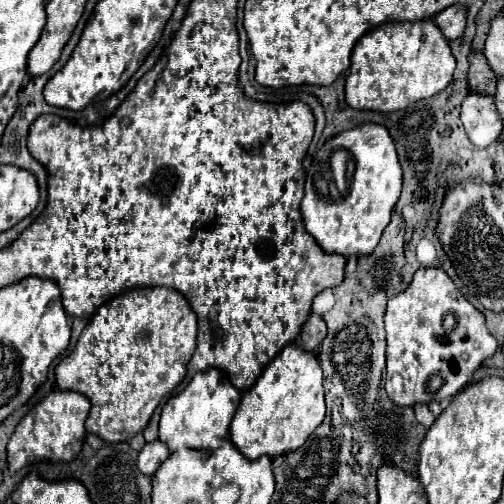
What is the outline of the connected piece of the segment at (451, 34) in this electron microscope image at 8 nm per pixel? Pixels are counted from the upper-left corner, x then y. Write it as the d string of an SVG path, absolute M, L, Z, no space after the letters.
M458 2L458 4L442 10L440 14L436 14L432 20L442 30L446 40L460 38L466 28L466 4Z

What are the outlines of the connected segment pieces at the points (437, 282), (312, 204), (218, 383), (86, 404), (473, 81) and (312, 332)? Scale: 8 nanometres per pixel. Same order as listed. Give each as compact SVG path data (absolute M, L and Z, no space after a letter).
M418 268L410 286L392 296L386 308L386 392L388 396L402 406L430 404L434 400L442 402L456 396L466 384L472 382L474 370L490 358L498 340L488 332L484 316L460 294L456 284L442 268Z
M360 124L328 140L314 156L312 168L306 174L306 194L300 204L304 226L308 234L318 242L318 246L322 246L322 250L326 250L328 254L370 256L380 242L384 228L390 224L394 204L400 196L400 188L402 170L388 130L380 124Z
M216 368L198 372L180 394L176 394L164 404L160 414L158 440L164 442L170 452L180 448L214 450L228 436L236 404L240 404L240 390L232 386L232 382L228 380L228 376L224 376L224 372Z
M54 390L50 392L38 406L34 406L22 422L16 426L14 436L8 442L8 464L10 472L18 472L20 468L36 462L36 460L46 460L46 462L72 462L84 444L84 422L90 412L90 400L78 392L62 392Z
M472 50L468 54L468 60L470 60L470 70L468 70L470 90L482 92L482 94L494 94L498 80L496 80L496 74L492 74L492 70L490 70L490 64L488 64L484 52Z
M310 314L308 322L302 326L302 332L300 332L300 340L302 340L302 348L306 352L316 352L318 346L322 344L326 336L326 324L320 316L316 314Z

